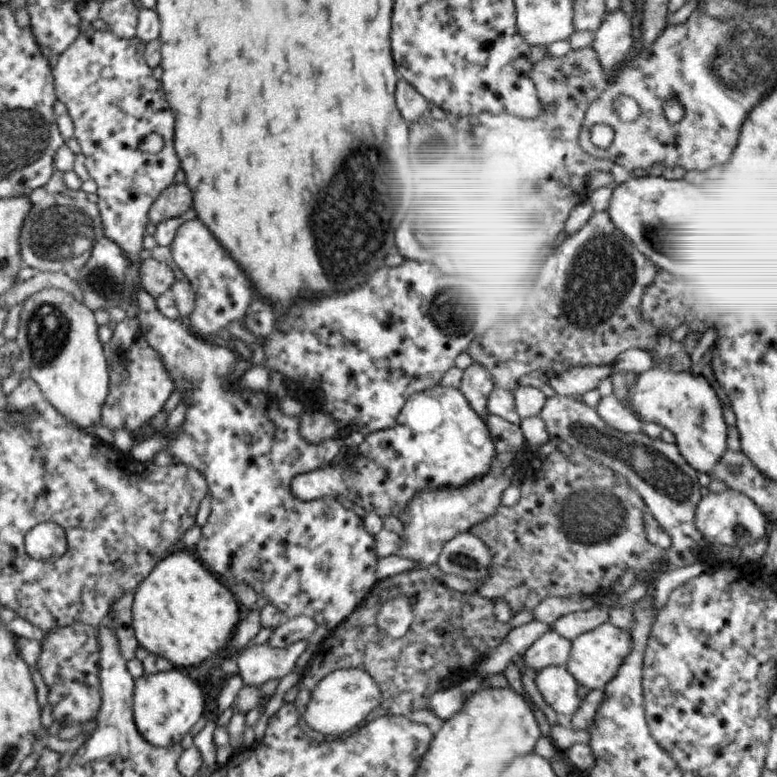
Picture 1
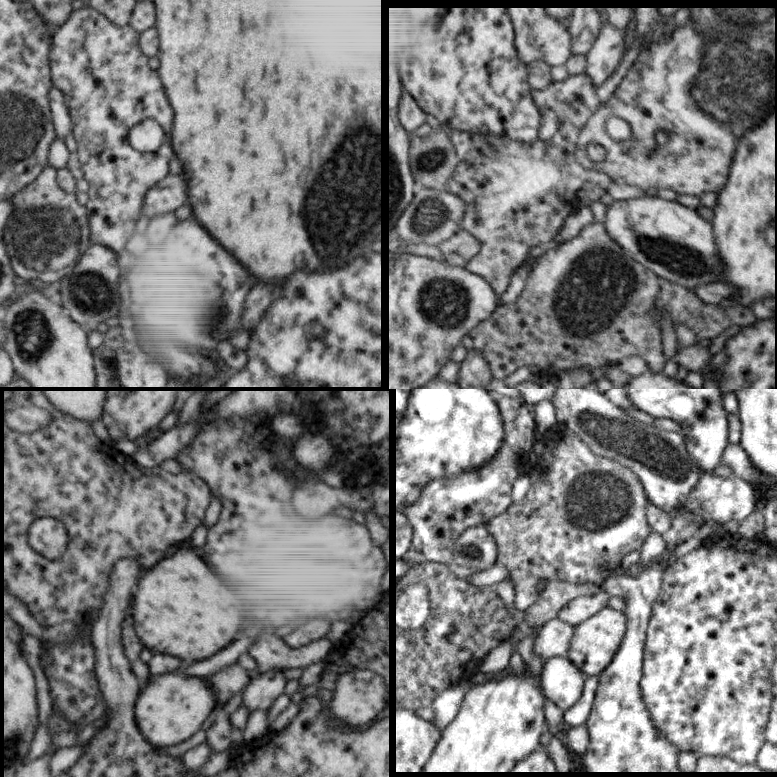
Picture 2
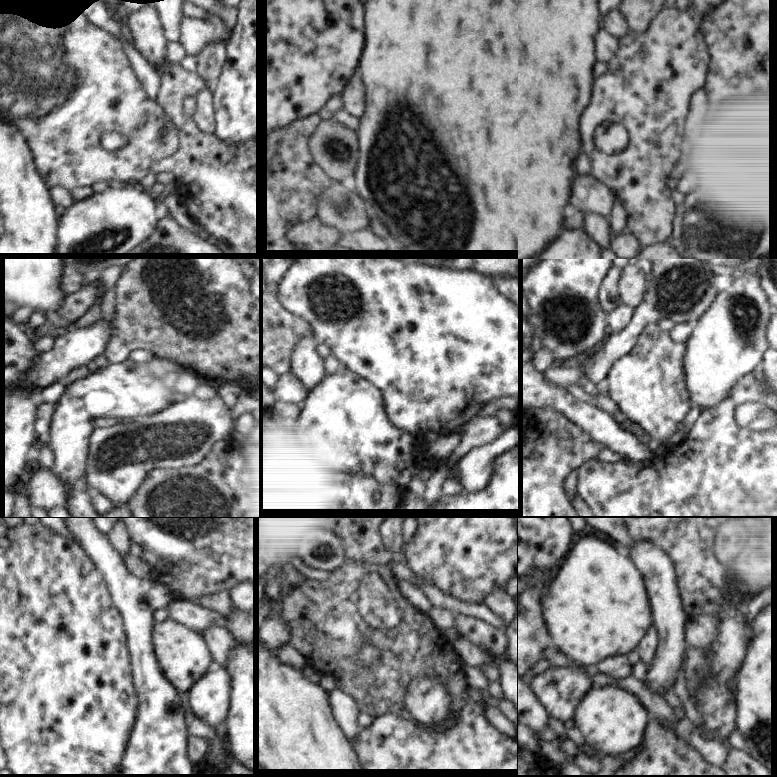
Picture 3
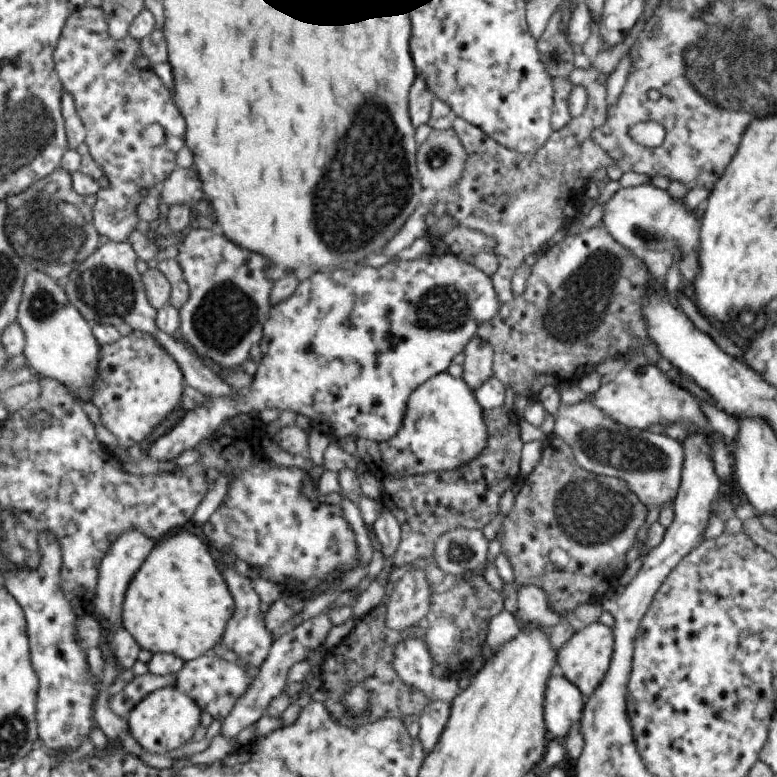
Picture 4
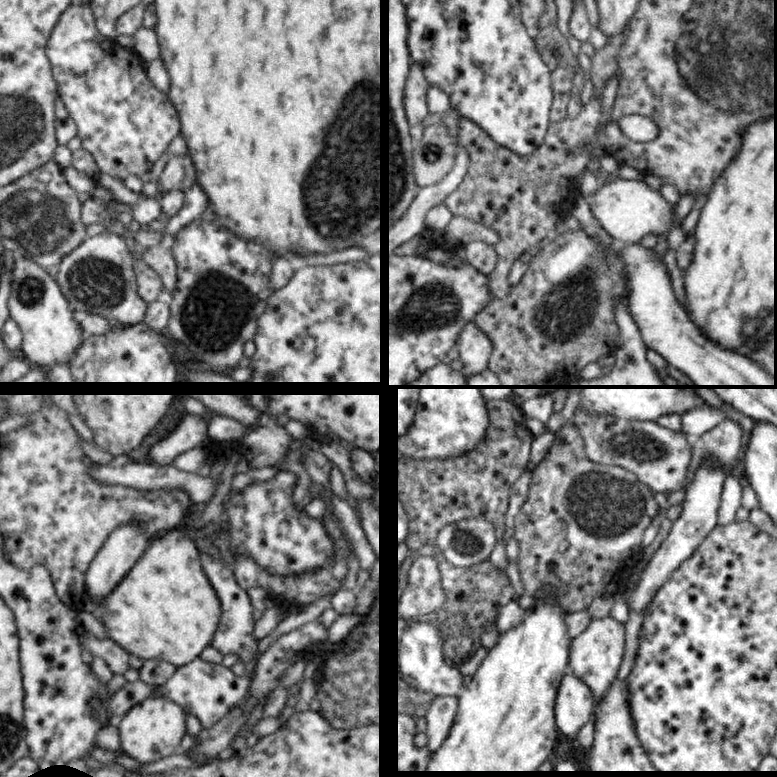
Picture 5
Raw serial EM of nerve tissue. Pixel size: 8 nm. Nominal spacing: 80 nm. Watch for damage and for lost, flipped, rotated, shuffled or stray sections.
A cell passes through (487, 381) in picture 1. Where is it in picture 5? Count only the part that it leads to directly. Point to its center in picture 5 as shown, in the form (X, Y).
(474, 349)

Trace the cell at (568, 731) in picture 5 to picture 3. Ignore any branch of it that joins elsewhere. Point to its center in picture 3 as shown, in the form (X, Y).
(208, 698)

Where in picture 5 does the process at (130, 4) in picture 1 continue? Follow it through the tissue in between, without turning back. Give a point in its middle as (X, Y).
(111, 0)

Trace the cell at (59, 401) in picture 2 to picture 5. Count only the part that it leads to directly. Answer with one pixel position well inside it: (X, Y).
(53, 336)

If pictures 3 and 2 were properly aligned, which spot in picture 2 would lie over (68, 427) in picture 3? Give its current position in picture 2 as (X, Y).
(710, 434)

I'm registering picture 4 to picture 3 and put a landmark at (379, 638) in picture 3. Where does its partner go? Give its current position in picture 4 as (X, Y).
(402, 643)

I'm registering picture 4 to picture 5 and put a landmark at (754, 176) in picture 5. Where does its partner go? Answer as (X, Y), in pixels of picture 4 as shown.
(757, 180)

